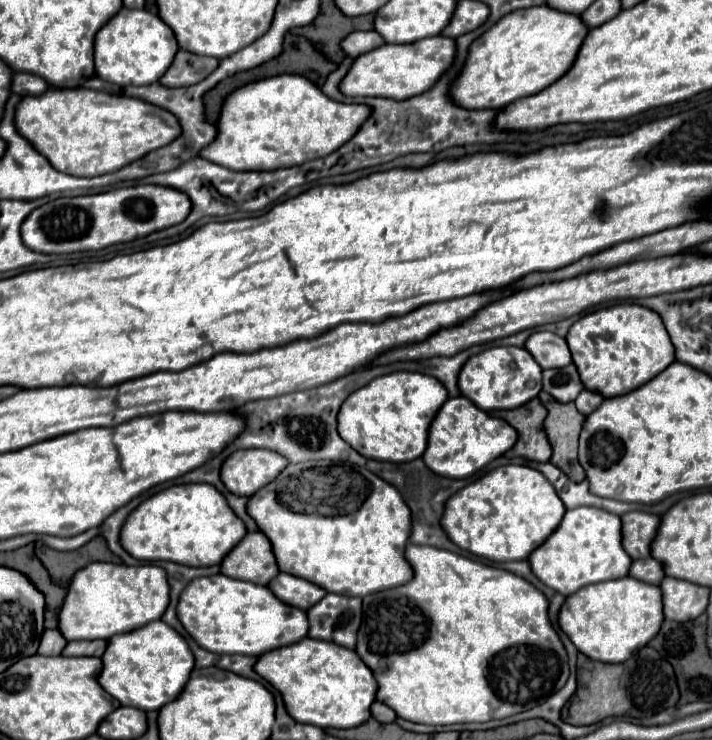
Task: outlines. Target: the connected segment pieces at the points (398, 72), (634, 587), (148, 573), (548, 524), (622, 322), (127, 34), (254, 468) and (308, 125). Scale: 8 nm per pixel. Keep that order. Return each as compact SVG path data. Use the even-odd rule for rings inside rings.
M437 35L427 37L409 45L389 45L383 43L377 51L359 55L347 75L339 83L339 91L347 97L389 97L389 99L409 99L411 95L425 93L441 73L453 63L456 55L454 39Z
M633 577L587 585L569 595L559 611L559 627L573 641L573 645L589 659L603 663L627 661L657 635L661 623L661 589Z
M89 563L81 571L77 571L71 579L67 597L63 601L61 613L59 613L59 631L65 635L67 641L75 639L109 639L117 633L127 633L137 627L147 625L149 621L161 619L163 611L169 605L169 583L167 575L157 565L113 565L113 563Z
M503 465L453 495L445 505L441 527L457 547L473 555L491 561L517 561L527 559L529 551L535 551L553 533L563 513L563 501L539 471L525 465Z
M624 302L593 311L573 323L565 339L581 375L581 383L585 389L597 391L603 397L629 393L675 361L675 347L661 317L638 303Z
M123 7L95 35L95 75L119 87L155 83L171 65L179 49L173 31L145 9Z
M245 449L231 453L221 465L221 481L233 495L249 497L275 479L287 459L267 449Z
M275 75L243 85L225 97L221 115L217 119L217 139L209 147L201 149L199 157L235 171L273 171L287 165L301 165L305 161L333 153L351 135L357 133L357 129L367 117L367 105L337 103L323 95L319 87L315 87L309 79L301 75Z

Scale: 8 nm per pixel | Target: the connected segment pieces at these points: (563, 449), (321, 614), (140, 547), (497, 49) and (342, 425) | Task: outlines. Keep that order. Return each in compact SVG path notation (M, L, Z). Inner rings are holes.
M541 391L539 399L549 411L545 419L545 433L553 447L551 463L559 467L571 481L583 481L585 471L577 461L577 441L585 421L575 403L559 403L549 393Z
M327 593L307 611L309 637L331 641L355 649L357 629L361 625L361 599Z
M209 483L171 485L135 507L123 529L121 545L141 561L173 561L189 567L217 565L243 539L243 521L231 511L225 497Z
M547 5L513 11L501 17L493 27L489 27L479 39L471 43L465 65L453 79L453 99L457 99L457 103L469 109L501 109L515 99L535 95L541 89L549 87L549 83L555 83L561 75L565 75L565 71L569 71L587 33L589 29L583 25L579 15L561 13Z
M415 371L381 375L345 399L339 411L339 435L363 457L391 463L413 461L423 455L429 425L445 401L447 389L431 375Z

